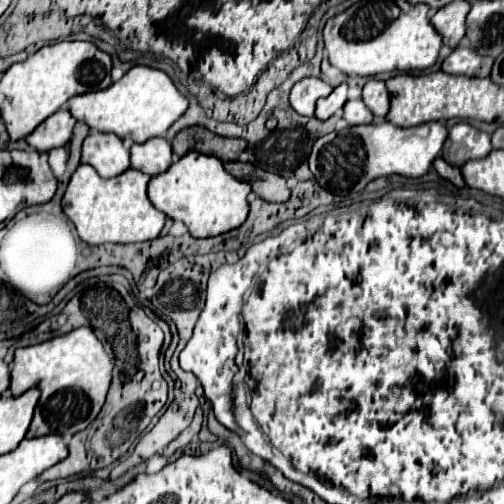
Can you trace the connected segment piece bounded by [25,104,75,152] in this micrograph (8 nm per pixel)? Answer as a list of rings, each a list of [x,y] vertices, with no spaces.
[[[67,104],[59,108],[59,112],[51,114],[49,120],[43,120],[35,132],[31,132],[25,140],[39,152],[49,152],[51,148],[65,146],[71,138],[71,130],[75,126],[75,118],[69,114]]]

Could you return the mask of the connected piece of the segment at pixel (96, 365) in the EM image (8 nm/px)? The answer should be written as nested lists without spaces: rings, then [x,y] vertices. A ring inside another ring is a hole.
[[[77,328],[41,344],[17,348],[11,364],[11,394],[21,396],[29,388],[39,388],[41,392],[27,438],[59,434],[69,442],[77,432],[85,430],[97,418],[105,402],[111,370],[113,360],[105,354],[91,328]]]

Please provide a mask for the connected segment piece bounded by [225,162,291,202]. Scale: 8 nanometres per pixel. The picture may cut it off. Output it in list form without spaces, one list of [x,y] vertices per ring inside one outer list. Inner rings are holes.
[[[227,162],[225,170],[231,176],[249,182],[253,192],[267,202],[287,202],[289,200],[291,190],[287,188],[285,178],[279,174],[265,172],[261,168],[255,168],[253,164],[245,164],[245,162]]]

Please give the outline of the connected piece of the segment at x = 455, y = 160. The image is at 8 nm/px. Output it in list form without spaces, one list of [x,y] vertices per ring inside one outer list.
[[[459,122],[449,130],[449,136],[443,144],[441,158],[451,166],[463,166],[469,160],[485,158],[491,152],[491,136]]]

